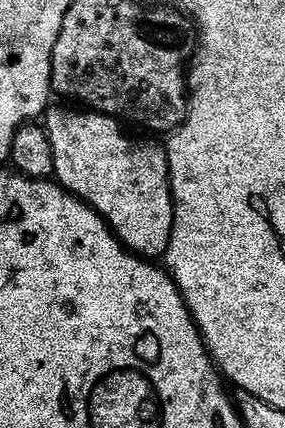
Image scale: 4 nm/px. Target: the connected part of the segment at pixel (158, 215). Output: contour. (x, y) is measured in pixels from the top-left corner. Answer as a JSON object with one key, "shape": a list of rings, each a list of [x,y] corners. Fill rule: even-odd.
{"shape":[[[65,106],[69,108],[50,107],[43,116],[43,127],[47,138],[51,142],[51,150],[53,151],[53,176],[56,183],[67,189],[72,196],[78,196],[82,202],[94,208],[99,215],[105,219],[114,236],[129,249],[130,252],[136,252],[142,258],[161,258],[164,257],[165,247],[171,238],[171,230],[173,229],[173,193],[169,190],[169,159],[165,157],[165,149],[159,143],[148,144],[145,140],[132,140],[131,137],[125,136],[126,129],[119,123],[118,117],[104,116],[102,112],[94,112],[92,110],[82,110],[77,106]]]}

